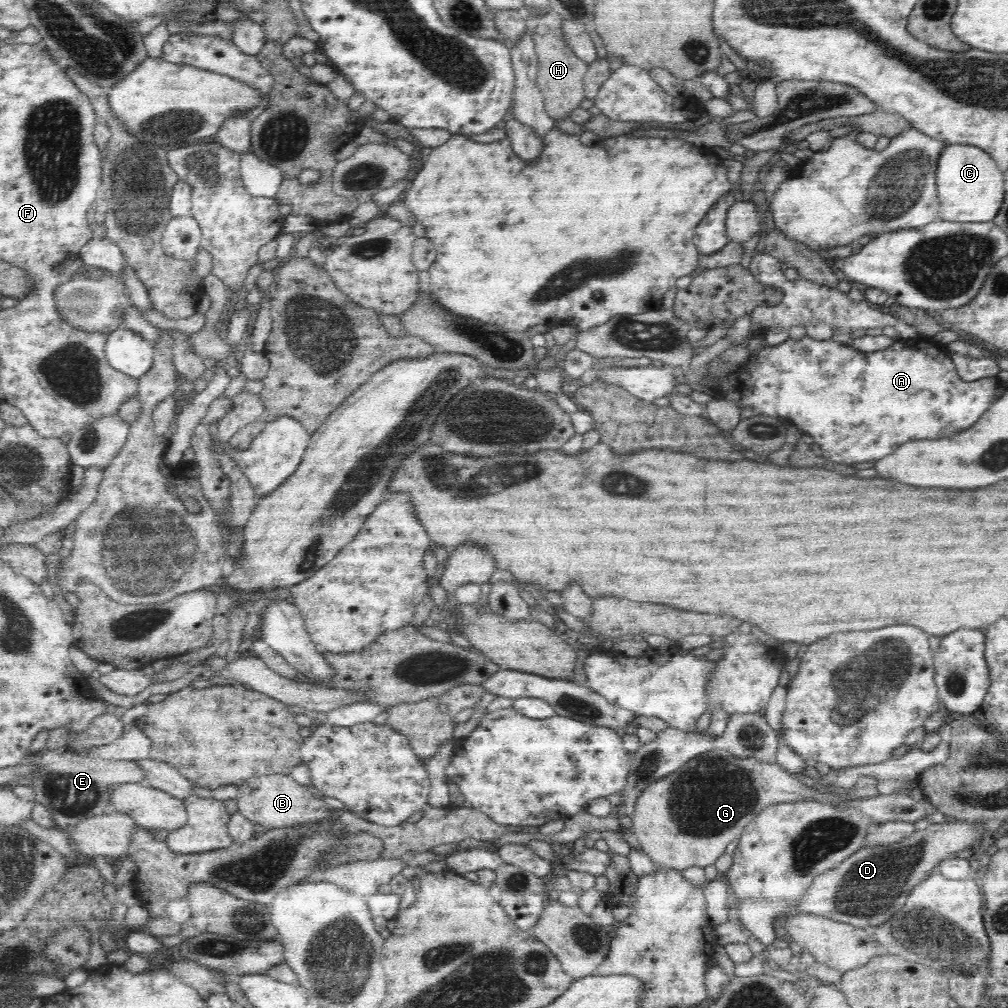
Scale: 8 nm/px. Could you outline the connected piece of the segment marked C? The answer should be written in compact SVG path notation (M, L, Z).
M948 144L939 157L936 172L939 218L954 222L993 221L1005 200L1004 177L998 164L984 150L962 144Z

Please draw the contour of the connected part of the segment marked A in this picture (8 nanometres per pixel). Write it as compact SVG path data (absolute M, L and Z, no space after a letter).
M918 334L911 339L898 338L886 350L864 354L832 338L818 340L808 335L797 340L788 338L783 343L767 344L752 353L753 365L746 362L735 370L729 367L708 370L710 379L703 385L714 390L715 398L723 398L741 408L752 408L768 417L790 418L798 430L808 432L818 446L822 446L824 456L834 462L854 464L880 460L892 454L902 442L951 437L972 426L988 411L996 388L1002 385L996 376L962 382L948 350L938 344L933 337Z

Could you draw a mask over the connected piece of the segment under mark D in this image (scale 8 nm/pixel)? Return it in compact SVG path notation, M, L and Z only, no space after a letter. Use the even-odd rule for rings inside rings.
M965 821L932 823L900 842L864 846L828 872L818 875L802 896L796 910L851 924L856 928L876 930L902 910L912 888L936 872L942 861L974 844L986 831L983 824Z

